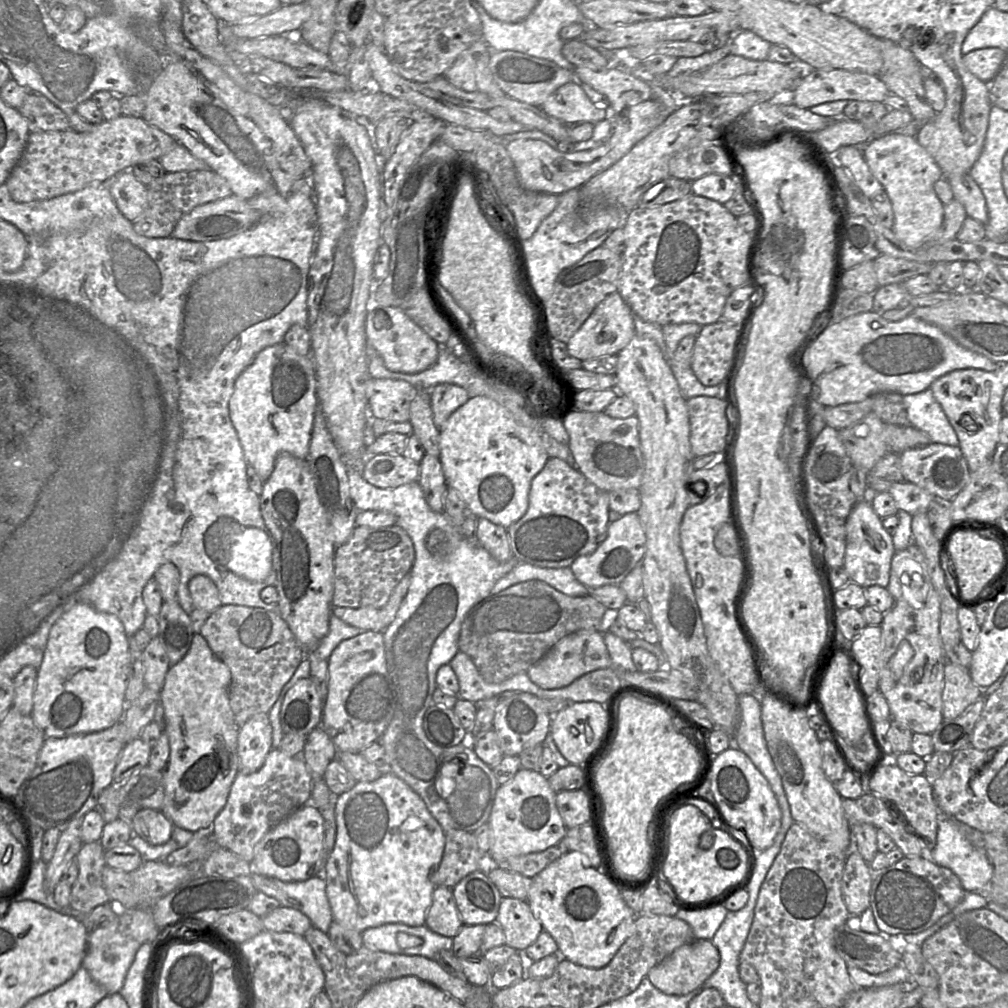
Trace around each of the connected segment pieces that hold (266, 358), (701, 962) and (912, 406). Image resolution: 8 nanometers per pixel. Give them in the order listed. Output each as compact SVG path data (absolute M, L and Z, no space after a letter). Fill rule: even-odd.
M285 342L261 350L235 381L229 400L230 419L246 462L265 482L281 452L306 459L318 406L315 365L311 356L296 353Z
M694 939L674 950L663 961L648 972L650 982L667 995L686 995L697 988L717 970L720 964L720 954L717 947L707 939Z
M930 388L903 395L909 424L927 433L933 443L959 446L957 435Z

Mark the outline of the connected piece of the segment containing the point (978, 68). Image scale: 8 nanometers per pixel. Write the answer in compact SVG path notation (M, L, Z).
M981 48L962 57L966 69L979 80L990 83L999 72L1006 58L1007 51L1001 48Z

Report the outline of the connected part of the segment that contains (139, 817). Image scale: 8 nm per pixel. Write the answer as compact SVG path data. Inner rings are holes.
M142 809L131 821L131 828L152 845L165 844L171 837L174 825L160 810Z

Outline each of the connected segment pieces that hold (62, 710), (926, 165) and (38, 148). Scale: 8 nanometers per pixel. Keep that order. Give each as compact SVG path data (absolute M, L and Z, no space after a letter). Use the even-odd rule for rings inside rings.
M76 603L52 626L38 669L32 718L46 737L99 732L121 721L130 661L129 637L120 620Z
M891 132L860 147L871 172L891 201L896 237L907 247L919 249L924 240L941 226L944 218L944 204L934 190L935 182L944 177L942 170L914 136Z
M124 115L112 120L104 120L88 132L74 130L30 132L25 149L4 185L7 186L12 200L17 203L49 200L80 191L92 183L104 182L123 171L130 171L129 169L139 163L159 159L176 144L174 138L148 125L143 118Z

